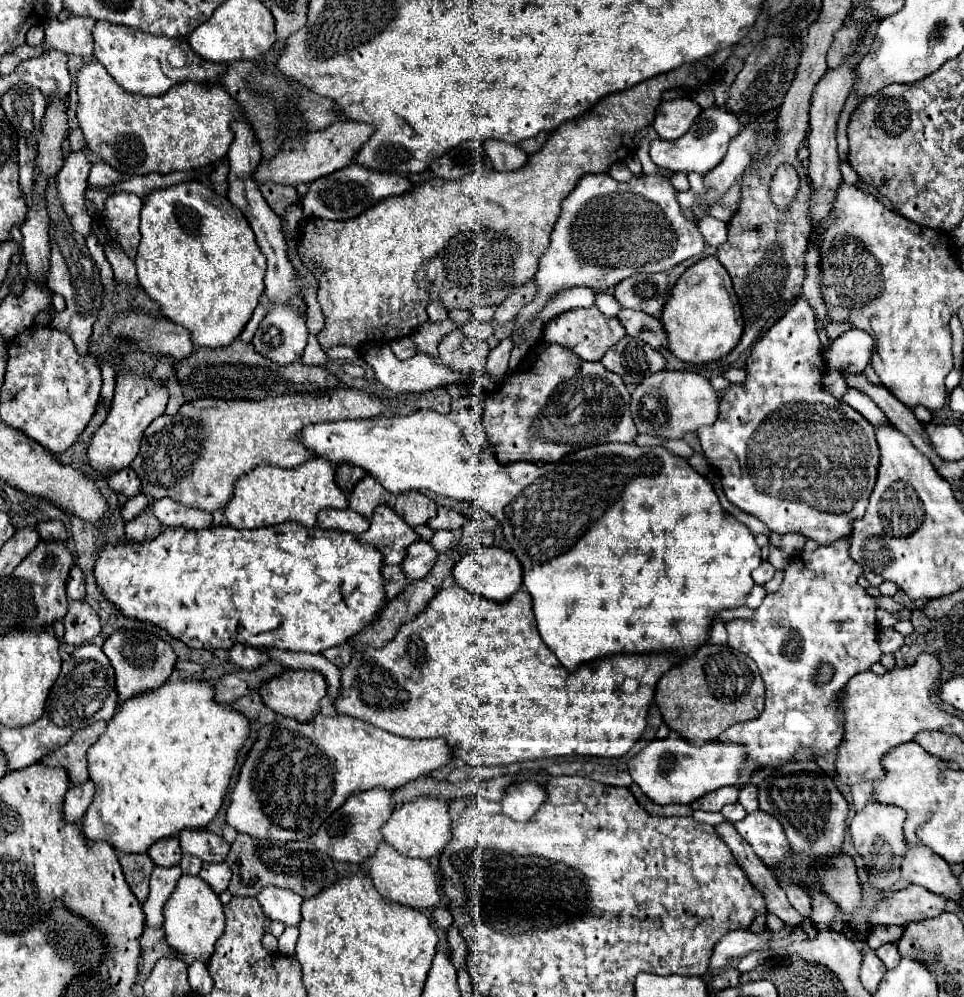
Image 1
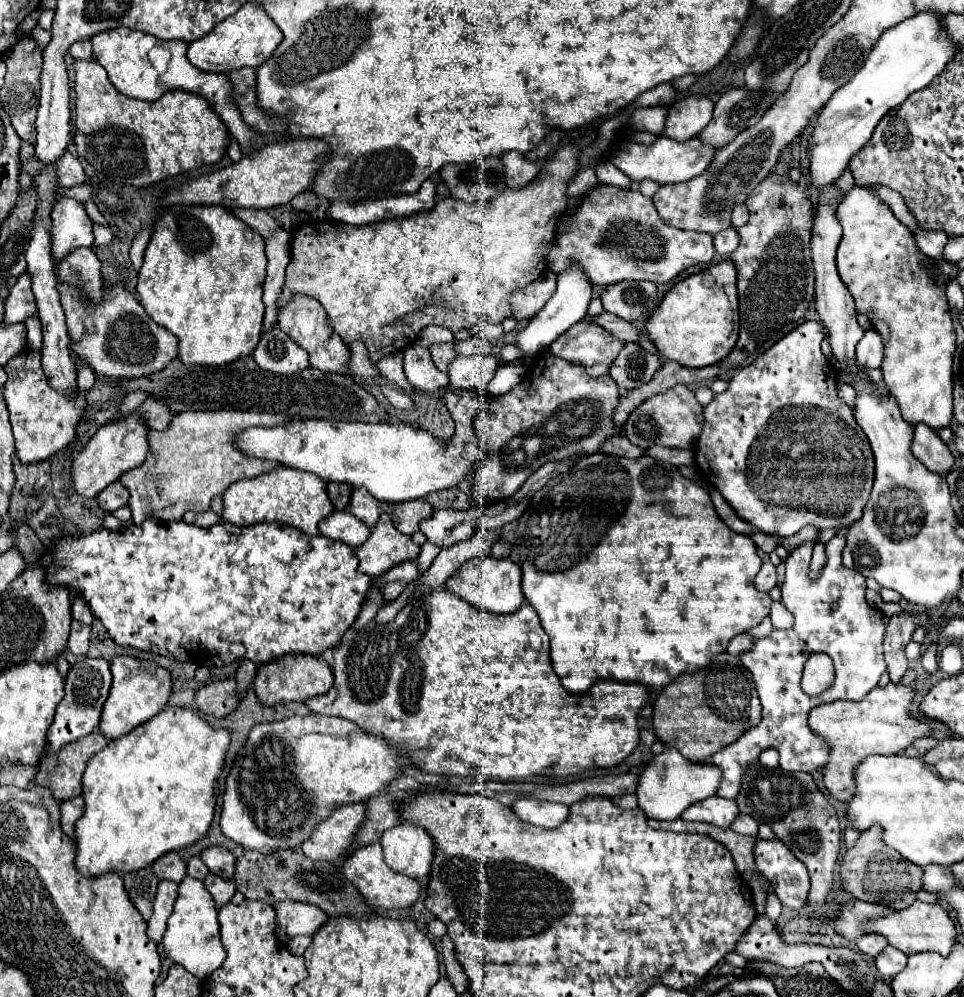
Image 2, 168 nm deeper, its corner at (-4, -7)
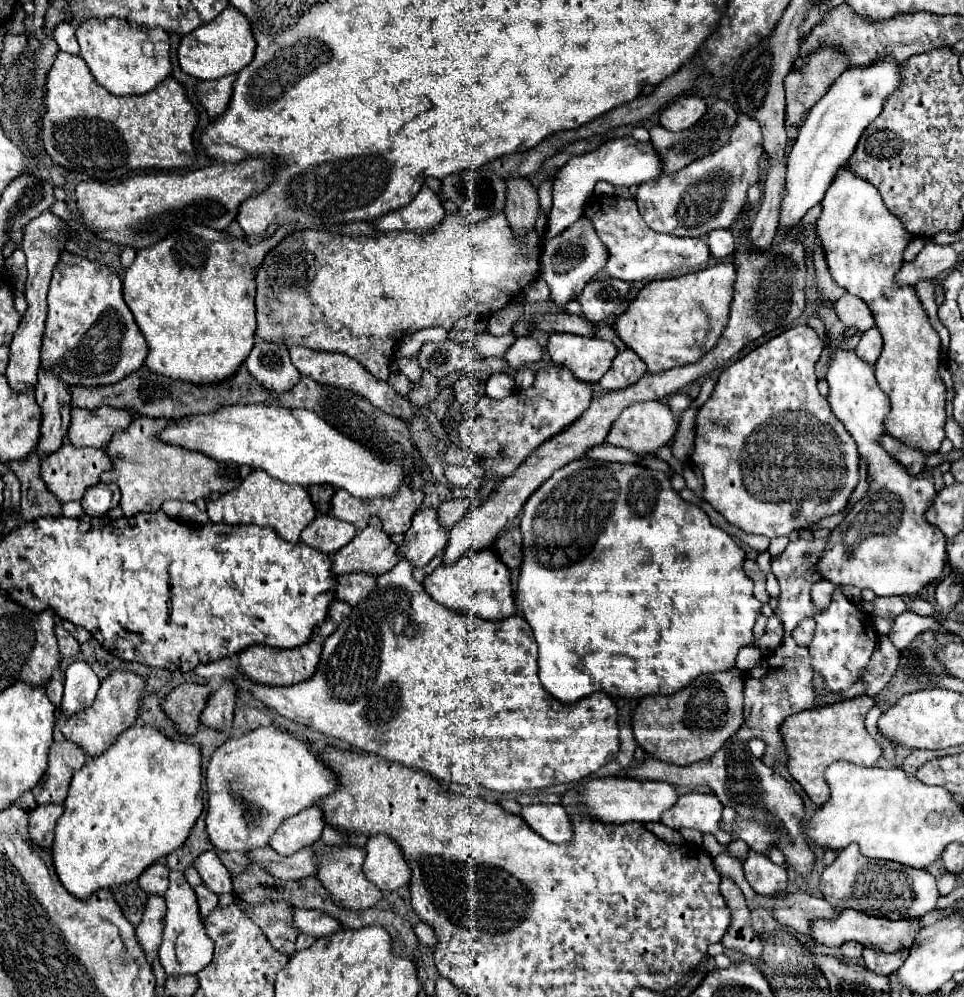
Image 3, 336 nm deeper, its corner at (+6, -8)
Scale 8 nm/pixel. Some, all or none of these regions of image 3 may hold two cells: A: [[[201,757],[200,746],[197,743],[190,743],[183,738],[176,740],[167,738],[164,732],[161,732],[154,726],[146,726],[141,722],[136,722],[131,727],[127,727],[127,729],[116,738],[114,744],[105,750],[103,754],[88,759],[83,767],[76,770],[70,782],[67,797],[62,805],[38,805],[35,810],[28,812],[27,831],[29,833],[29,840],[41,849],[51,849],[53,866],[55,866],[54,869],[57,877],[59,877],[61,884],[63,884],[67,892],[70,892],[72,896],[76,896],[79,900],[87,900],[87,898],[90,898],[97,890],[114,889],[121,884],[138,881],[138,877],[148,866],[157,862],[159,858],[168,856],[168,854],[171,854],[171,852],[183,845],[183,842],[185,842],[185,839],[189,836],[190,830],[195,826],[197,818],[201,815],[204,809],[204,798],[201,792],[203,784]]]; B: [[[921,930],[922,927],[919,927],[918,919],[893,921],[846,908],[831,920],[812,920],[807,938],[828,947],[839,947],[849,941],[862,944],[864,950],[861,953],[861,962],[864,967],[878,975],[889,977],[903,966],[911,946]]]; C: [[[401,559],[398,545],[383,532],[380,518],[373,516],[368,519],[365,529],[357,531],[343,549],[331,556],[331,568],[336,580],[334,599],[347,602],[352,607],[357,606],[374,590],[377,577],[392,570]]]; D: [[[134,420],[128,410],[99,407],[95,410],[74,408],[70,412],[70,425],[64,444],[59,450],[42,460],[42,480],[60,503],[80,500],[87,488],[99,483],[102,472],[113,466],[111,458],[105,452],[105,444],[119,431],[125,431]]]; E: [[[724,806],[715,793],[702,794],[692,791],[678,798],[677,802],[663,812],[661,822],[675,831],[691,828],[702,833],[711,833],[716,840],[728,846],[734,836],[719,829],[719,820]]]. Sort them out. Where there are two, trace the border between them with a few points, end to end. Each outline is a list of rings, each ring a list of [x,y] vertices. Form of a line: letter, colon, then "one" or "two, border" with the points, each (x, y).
A: two, border (62, 804), (62, 813), (56, 820), (53, 828), (51, 848)
B: two, border (864, 949), (869, 948), (885, 952), (897, 951), (904, 947), (909, 949)
C: two, border (334, 575), (359, 571), (376, 577)
D: two, border (66, 441), (76, 447), (103, 448)
E: one

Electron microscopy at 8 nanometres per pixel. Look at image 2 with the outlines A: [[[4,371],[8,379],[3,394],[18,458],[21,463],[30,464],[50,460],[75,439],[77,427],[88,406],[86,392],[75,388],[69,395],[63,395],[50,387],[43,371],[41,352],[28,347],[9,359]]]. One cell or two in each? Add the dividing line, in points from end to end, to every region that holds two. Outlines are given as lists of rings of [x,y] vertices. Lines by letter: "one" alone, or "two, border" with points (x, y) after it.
A: one

